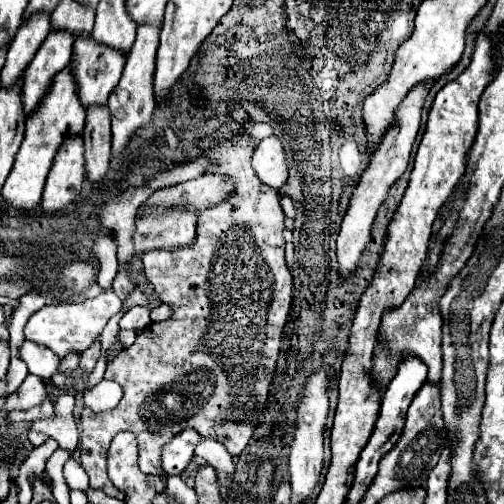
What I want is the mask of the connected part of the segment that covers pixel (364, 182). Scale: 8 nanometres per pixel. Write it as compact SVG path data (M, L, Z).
M426 81L418 87L414 87L406 99L400 103L394 125L388 129L388 133L384 135L382 143L378 145L378 149L374 151L374 155L370 157L370 165L366 167L366 171L362 173L352 197L350 197L350 207L344 215L340 233L338 233L338 241L336 241L336 257L338 257L338 275L342 281L350 281L354 277L354 273L358 271L362 253L366 251L368 243L370 243L370 233L372 233L372 223L376 219L376 213L380 209L380 205L386 201L388 191L392 187L392 183L406 171L408 167L408 159L412 153L412 145L414 139L418 135L420 129L420 117L422 117L422 105L424 105L424 97L430 91L430 87L434 85L434 81Z

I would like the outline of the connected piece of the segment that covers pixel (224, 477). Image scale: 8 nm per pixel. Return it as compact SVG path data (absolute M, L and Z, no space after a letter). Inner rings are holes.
M204 439L194 447L194 453L202 459L206 459L218 473L218 481L220 481L220 491L222 497L226 497L228 493L228 485L230 485L230 477L234 473L234 461L232 455L226 451L226 447L214 439Z

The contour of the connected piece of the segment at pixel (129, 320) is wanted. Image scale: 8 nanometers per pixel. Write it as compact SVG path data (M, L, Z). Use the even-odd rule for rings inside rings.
M132 307L130 311L124 313L124 317L118 323L118 333L126 331L126 329L146 329L150 325L150 317L148 317L148 309L144 307Z

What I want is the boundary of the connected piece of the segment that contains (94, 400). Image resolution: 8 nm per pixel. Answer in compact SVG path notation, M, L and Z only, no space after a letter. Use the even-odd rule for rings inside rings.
M102 379L98 385L94 385L84 393L84 403L86 407L98 413L98 411L114 409L120 403L122 396L123 390L118 383Z

